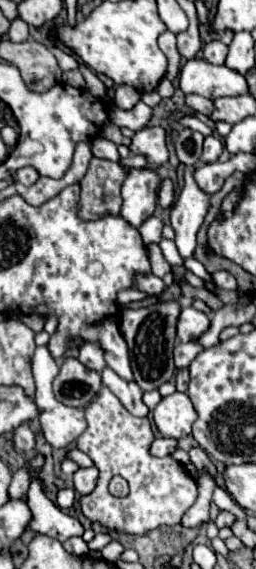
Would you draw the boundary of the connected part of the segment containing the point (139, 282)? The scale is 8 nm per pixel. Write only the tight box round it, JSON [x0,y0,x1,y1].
[134,273,164,295]

